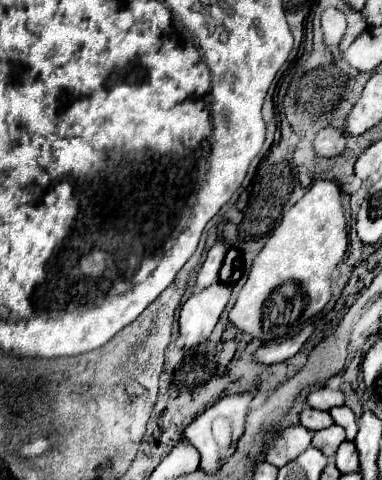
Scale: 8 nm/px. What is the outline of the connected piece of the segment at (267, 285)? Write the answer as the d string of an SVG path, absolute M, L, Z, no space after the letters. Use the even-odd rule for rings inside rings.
M317 180L311 186L311 190L289 212L285 212L281 224L275 228L265 248L257 254L249 280L239 292L235 306L229 310L229 320L243 332L261 338L263 342L285 338L299 326L297 322L291 324L289 328L289 320L293 320L295 314L305 310L303 322L307 322L325 308L325 304L331 298L331 272L343 260L345 250L347 250L347 224L341 206L341 190L331 180ZM273 288L279 294L285 294L285 298L291 304L291 312L285 312L281 320L261 320L265 314L263 304L269 298L269 294L275 292ZM305 294L307 294L307 306L305 306Z

